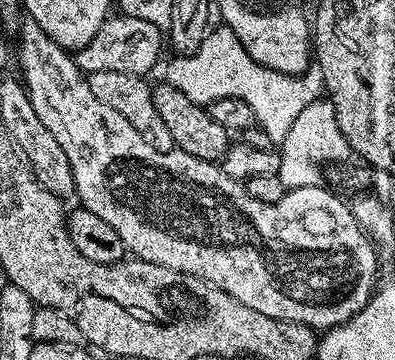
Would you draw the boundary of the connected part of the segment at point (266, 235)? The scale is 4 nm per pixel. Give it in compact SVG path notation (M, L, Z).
M28 17L23 18L17 24L16 30L18 30L18 67L22 70L20 82L26 88L28 97L32 101L32 109L36 109L36 117L40 117L40 121L44 121L44 125L51 131L52 137L56 137L60 149L64 149L65 155L68 156L68 165L72 165L74 195L78 199L77 202L81 206L87 207L92 213L96 213L96 217L108 221L108 225L112 225L112 229L116 229L116 233L120 233L120 241L124 241L127 252L133 258L143 259L164 269L172 269L176 273L195 275L197 279L203 279L205 283L210 283L224 293L236 297L236 301L240 301L240 305L248 305L248 309L256 309L256 313L264 313L264 317L282 319L285 323L303 323L305 327L329 329L339 327L344 321L348 321L353 315L360 313L360 309L364 309L364 305L376 290L374 278L378 275L378 255L374 252L375 244L370 236L362 232L356 217L352 217L349 202L345 198L342 200L340 196L333 195L326 188L326 185L319 185L287 190L286 195L280 197L280 201L275 203L256 201L252 197L248 197L245 186L239 180L228 177L228 173L224 173L217 162L192 157L177 149L168 153L160 153L156 149L152 149L152 145L148 145L148 141L144 141L144 137L140 137L140 133L136 133L136 129L132 129L132 125L128 125L128 121L124 121L124 117L120 117L120 113L116 113L116 109L104 105L104 101L99 101L92 94L92 89L88 89L86 75L78 67L75 56L65 47L56 45L56 41L52 41L52 37L48 37L48 33L44 33L44 29L40 29L40 25L36 25L36 21L32 21Z

